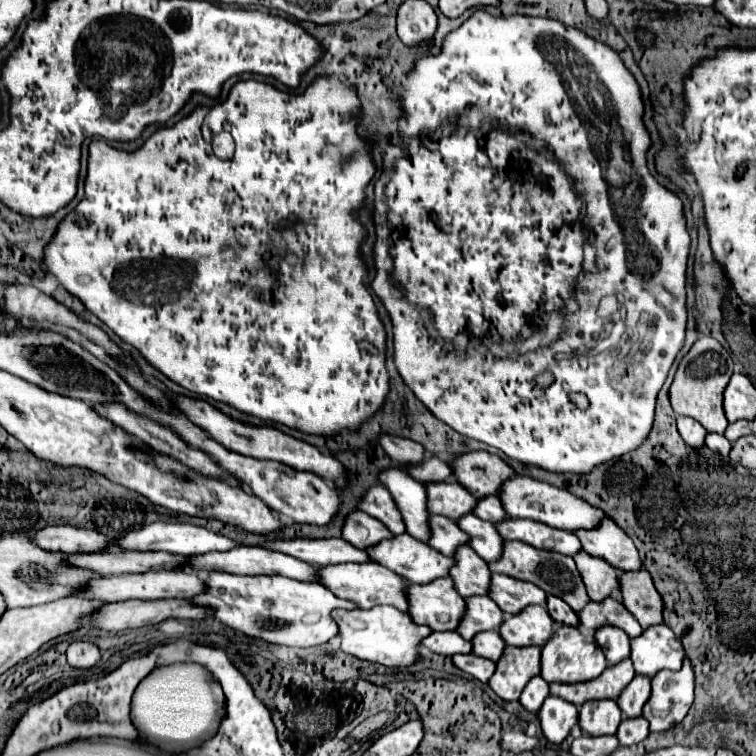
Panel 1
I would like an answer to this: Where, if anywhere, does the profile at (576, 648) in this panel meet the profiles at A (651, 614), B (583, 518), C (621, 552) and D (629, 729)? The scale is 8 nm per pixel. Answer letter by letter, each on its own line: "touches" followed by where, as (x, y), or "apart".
A: apart
B: apart
C: apart
D: apart

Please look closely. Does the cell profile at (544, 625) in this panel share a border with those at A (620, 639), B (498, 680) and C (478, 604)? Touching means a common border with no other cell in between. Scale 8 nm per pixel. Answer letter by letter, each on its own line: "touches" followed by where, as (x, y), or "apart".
A: apart
B: touches (523, 646)
C: touches (502, 624)

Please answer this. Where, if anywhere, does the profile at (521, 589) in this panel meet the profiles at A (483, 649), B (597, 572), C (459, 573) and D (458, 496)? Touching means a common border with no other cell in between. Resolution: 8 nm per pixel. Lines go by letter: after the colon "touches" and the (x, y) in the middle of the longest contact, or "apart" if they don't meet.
A: apart
B: apart
C: touches (490, 584)
D: apart

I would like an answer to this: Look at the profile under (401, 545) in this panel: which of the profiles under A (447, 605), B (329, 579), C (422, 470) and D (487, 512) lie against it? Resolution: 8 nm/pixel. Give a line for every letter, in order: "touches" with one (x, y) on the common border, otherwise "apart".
A: touches (430, 582)
B: touches (392, 570)
C: apart
D: apart

